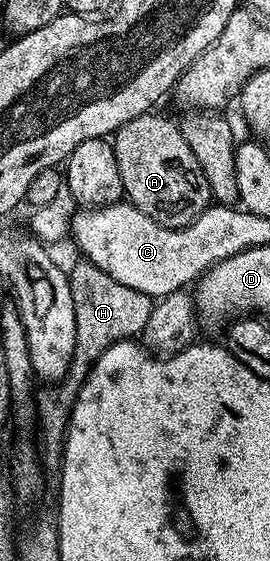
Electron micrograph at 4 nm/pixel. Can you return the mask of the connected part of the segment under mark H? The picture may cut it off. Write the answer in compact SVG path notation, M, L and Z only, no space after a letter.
M80 260L73 270L67 271L70 292L74 296L74 316L76 317L76 343L74 356L70 360L68 375L55 385L45 385L45 390L35 395L34 410L38 415L38 424L44 429L44 442L52 454L59 455L68 429L68 418L72 415L78 392L86 376L94 368L98 356L119 342L126 342L143 335L146 320L154 305L154 298L142 292L120 284L114 277L108 276L102 268L87 260Z

